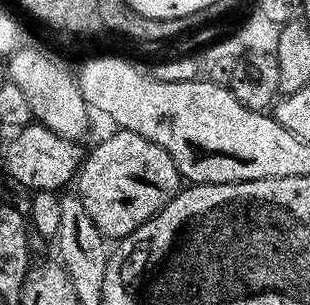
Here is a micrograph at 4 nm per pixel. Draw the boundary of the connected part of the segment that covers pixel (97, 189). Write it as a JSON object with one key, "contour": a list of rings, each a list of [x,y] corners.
{"contour":[[[120,130],[115,134],[117,136],[102,141],[85,159],[78,177],[78,195],[90,218],[94,218],[94,226],[98,226],[100,233],[109,241],[123,242],[144,224],[151,222],[177,196],[182,188],[182,177],[174,158],[170,158],[170,154],[166,154],[162,146],[133,132]]]}

